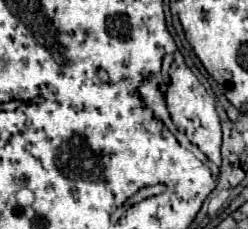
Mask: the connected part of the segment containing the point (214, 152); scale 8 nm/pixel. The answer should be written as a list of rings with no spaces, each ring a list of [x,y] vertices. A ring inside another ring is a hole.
[[[170,35],[170,51],[174,51],[174,61],[172,61],[172,67],[168,71],[170,75],[170,83],[168,85],[162,85],[162,91],[164,91],[164,99],[166,99],[166,107],[168,107],[168,113],[174,121],[174,125],[186,133],[186,137],[190,139],[190,143],[194,143],[196,147],[200,147],[200,151],[206,155],[206,157],[215,163],[221,165],[221,143],[222,143],[222,130],[220,124],[220,117],[214,109],[214,97],[208,95],[208,91],[204,89],[204,85],[196,79],[196,75],[186,67],[184,59],[180,53],[176,53],[176,43]]]

